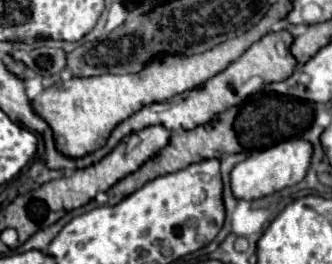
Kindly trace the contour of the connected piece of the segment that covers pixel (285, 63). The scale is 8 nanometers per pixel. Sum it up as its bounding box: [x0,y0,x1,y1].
[106,33,294,153]

